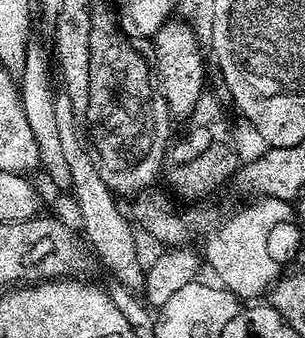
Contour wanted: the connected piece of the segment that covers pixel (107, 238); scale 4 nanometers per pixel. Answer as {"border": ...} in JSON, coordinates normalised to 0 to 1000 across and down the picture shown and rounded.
{"border":[[[216,272],[184,278],[180,331],[164,352],[184,405],[203,429],[203,453],[223,476],[236,527],[236,568],[249,574],[246,601],[256,612],[259,642],[275,651],[275,680],[285,704],[308,719],[308,740],[331,769],[367,799],[384,828],[426,858],[462,861],[472,849],[479,808],[472,781],[462,781],[452,757],[452,734],[439,704],[439,686],[387,615],[377,574],[357,556],[334,521],[321,515],[315,479],[302,467],[289,432],[289,405],[279,402],[275,370],[243,331],[239,302]]]}

